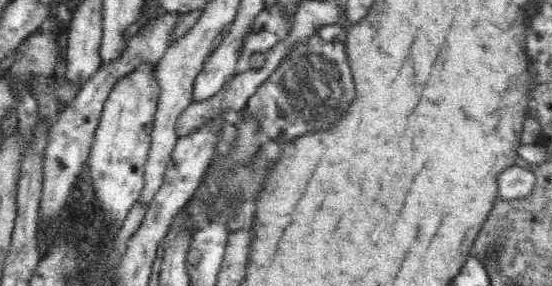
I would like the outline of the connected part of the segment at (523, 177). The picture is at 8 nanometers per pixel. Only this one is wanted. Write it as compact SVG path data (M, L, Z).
M508 167L498 177L498 199L520 200L528 198L536 185L536 176L522 167Z

